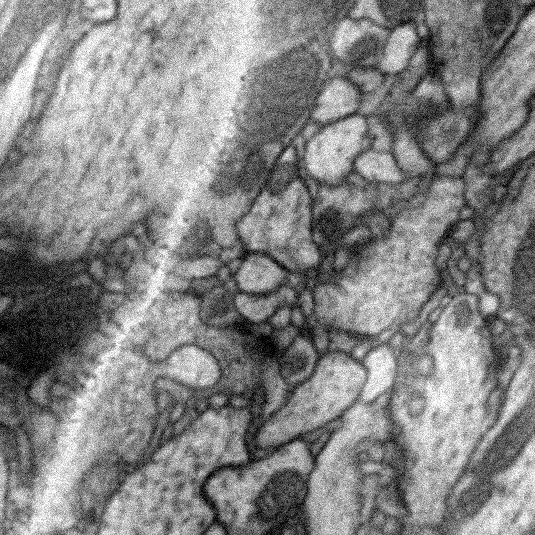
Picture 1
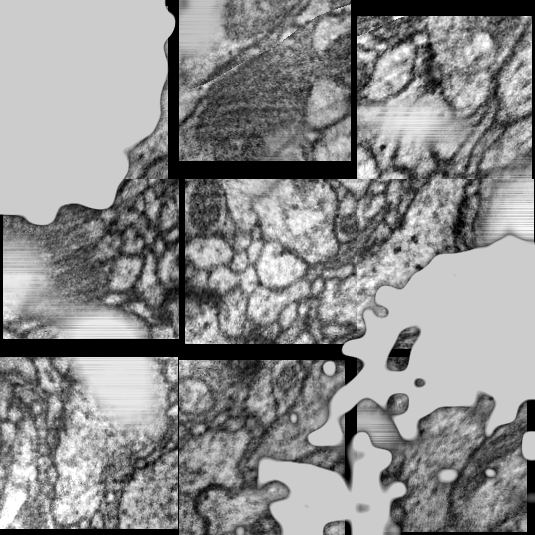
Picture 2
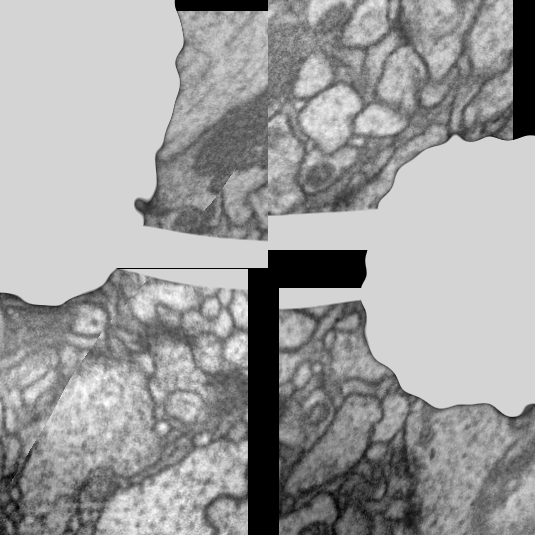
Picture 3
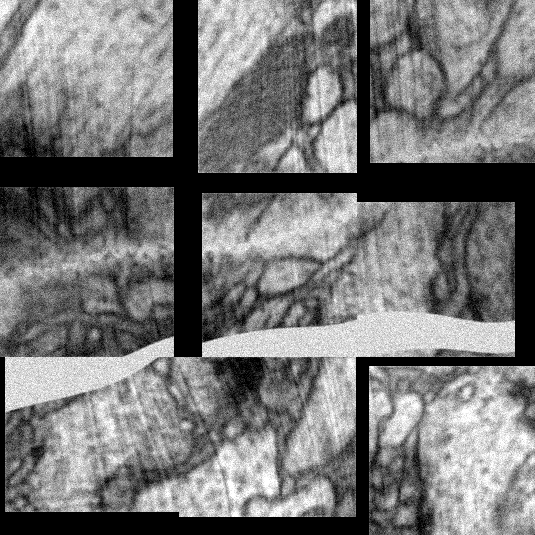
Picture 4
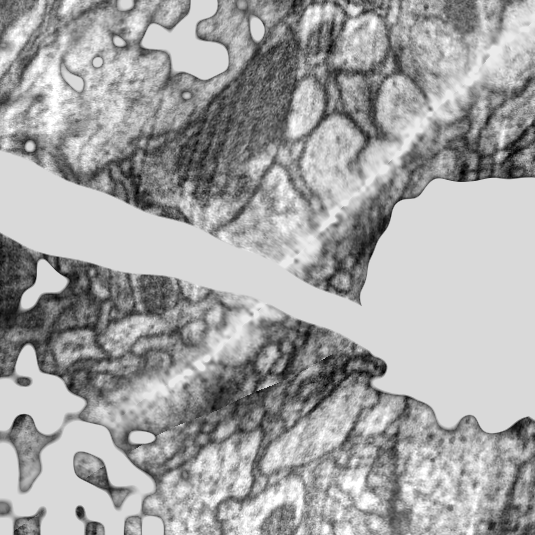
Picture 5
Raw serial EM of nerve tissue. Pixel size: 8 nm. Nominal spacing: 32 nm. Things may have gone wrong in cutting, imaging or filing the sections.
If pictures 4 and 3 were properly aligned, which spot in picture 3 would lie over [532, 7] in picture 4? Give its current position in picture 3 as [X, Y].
[504, 0]

